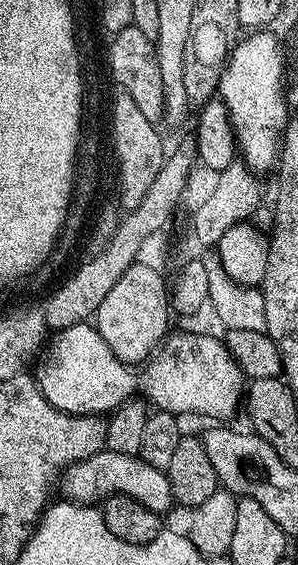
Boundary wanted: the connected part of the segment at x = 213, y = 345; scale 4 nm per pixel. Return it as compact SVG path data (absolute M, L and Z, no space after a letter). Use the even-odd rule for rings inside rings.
M89 322L73 324L72 327L57 330L45 346L45 353L39 360L40 365L34 371L34 378L38 389L46 399L58 410L68 414L92 414L94 416L108 415L115 411L123 402L131 400L137 393L138 385L141 396L159 412L173 413L174 416L183 416L182 413L192 413L212 418L212 421L226 421L232 416L244 393L244 378L242 369L232 359L225 342L218 336L200 335L198 333L173 332L167 336L161 349L143 366L140 379L135 370L128 368L122 361L112 354L108 343L104 342L97 326Z

